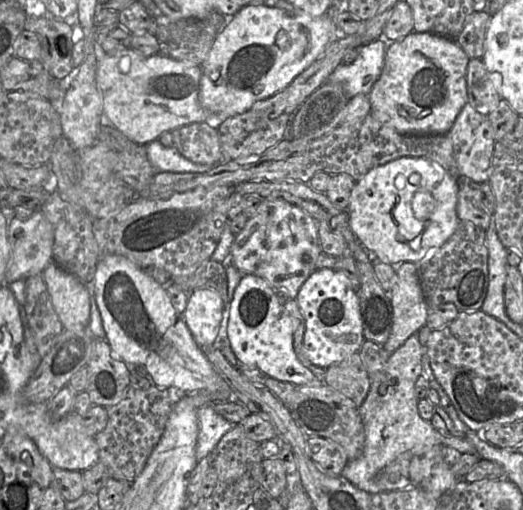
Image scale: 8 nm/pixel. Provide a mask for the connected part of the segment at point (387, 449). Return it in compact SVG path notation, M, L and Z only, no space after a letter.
M418 334L411 335L395 352L390 354L384 366L383 373L371 375L368 394L359 407L362 423L365 430L365 443L360 457L348 461L341 475L357 488L369 492L379 493L380 487L376 484L376 475L400 454L415 447L433 447L444 445L456 449L460 453L477 455L474 446L465 438L445 436L436 430L430 422L421 418L418 412L418 399L415 395L415 383L419 376L424 377L437 391L440 404L457 431L466 433L468 426L463 423L448 395L437 381L431 368L428 356L428 347L422 355L422 346Z

